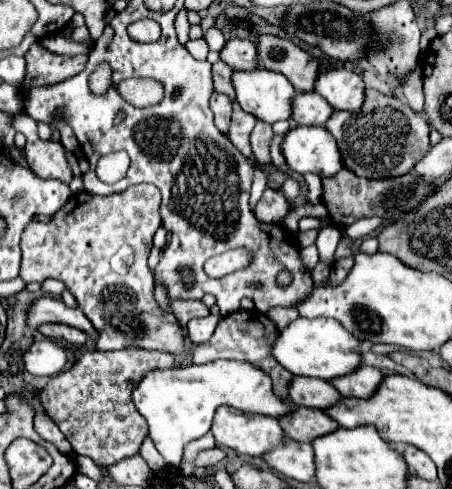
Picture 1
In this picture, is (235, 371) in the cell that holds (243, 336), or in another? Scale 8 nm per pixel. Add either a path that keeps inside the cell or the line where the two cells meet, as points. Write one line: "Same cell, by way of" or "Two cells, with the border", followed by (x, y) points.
Two cells, with the border (194, 364), (205, 364), (214, 360), (226, 359), (256, 365), (271, 378), (274, 394), (281, 397), (282, 400), (289, 401)

